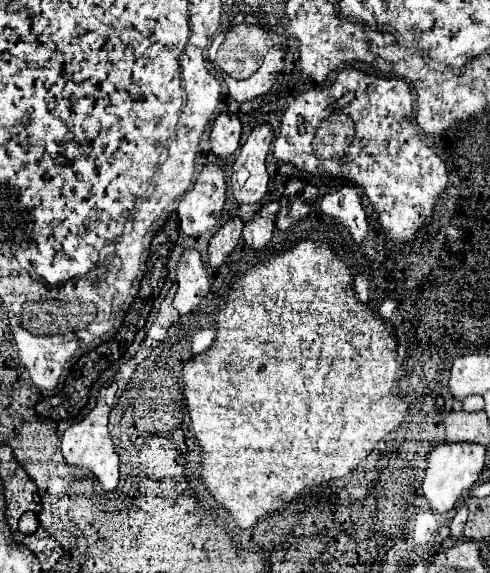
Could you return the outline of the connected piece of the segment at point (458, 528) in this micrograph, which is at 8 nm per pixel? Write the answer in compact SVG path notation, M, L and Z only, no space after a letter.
M467 505L457 508L457 513L450 523L450 536L456 541L462 535L464 524L468 517Z

